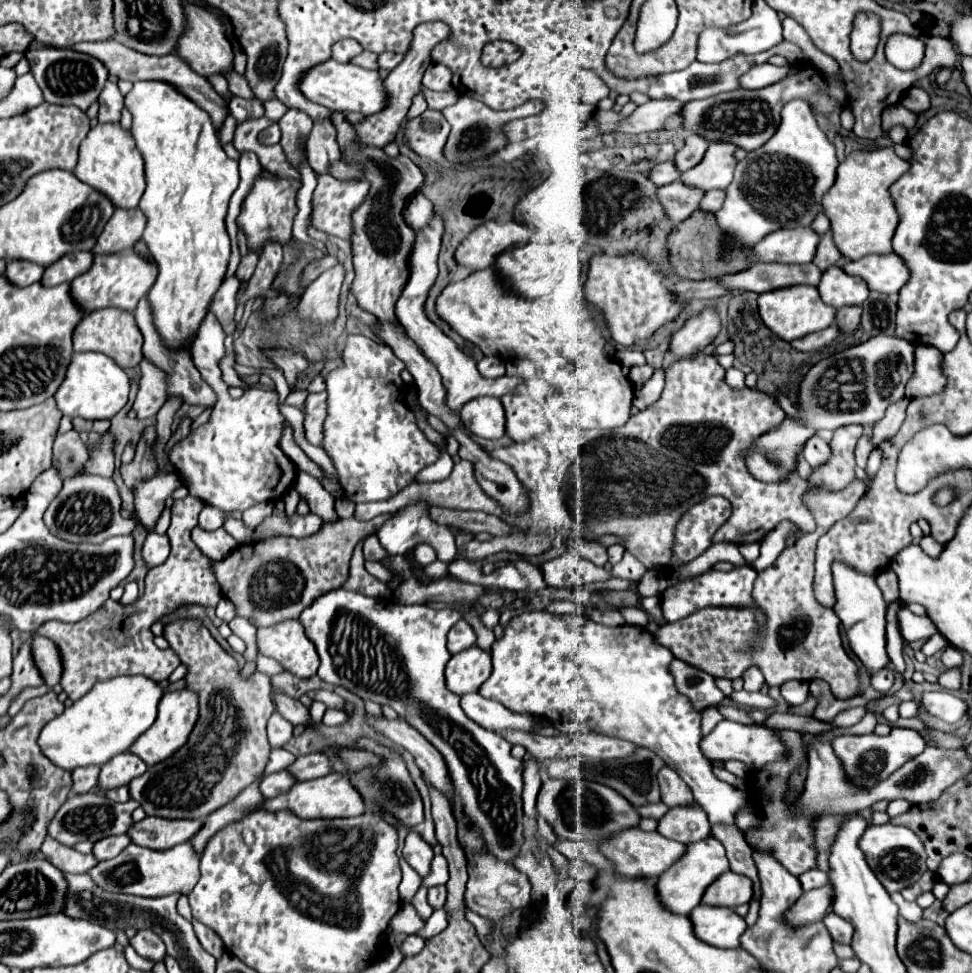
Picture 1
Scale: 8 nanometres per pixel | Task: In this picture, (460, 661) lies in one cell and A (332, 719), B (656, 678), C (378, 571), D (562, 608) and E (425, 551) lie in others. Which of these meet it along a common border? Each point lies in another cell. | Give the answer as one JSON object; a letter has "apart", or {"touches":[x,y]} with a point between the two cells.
{"A":"apart","B":{"touches":[490,672]},"C":"apart","D":"apart","E":"apart"}

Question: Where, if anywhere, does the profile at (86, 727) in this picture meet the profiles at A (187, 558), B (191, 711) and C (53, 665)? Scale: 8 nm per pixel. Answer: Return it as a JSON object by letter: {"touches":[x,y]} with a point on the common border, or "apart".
{"A":{"touches":[115,677]},"B":{"touches":[152,724]},"C":"apart"}

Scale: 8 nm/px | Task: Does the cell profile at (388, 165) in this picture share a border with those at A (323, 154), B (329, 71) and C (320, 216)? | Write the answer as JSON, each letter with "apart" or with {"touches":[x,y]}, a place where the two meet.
{"A":{"touches":[336,134]},"B":{"touches":[339,111]},"C":{"touches":[359,206]}}

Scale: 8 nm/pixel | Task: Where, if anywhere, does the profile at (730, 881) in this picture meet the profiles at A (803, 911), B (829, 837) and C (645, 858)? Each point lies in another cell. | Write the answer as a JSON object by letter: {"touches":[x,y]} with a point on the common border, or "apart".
{"A":"apart","B":"apart","C":"apart"}

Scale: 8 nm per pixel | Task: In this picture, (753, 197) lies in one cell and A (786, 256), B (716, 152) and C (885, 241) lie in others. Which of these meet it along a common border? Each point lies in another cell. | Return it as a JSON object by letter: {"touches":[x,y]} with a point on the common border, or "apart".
{"A":{"touches":[778,230]},"B":{"touches":[732,175]},"C":{"touches":[829,187]}}

